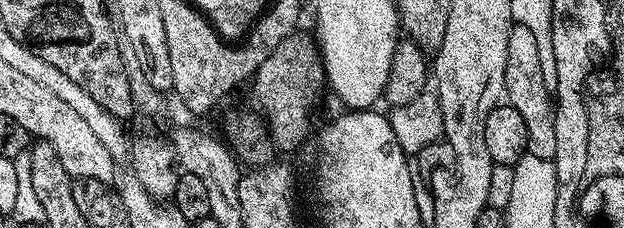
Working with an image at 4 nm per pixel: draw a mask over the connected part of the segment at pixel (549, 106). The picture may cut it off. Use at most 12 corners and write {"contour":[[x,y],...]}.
{"contour":[[512,23],[506,103],[519,111],[528,153],[554,160],[555,106],[537,42]]}

